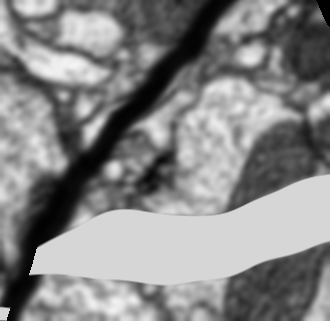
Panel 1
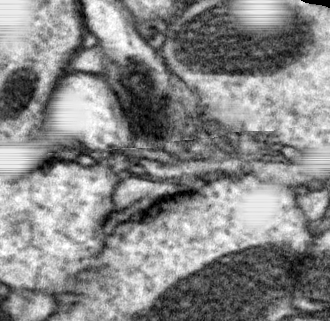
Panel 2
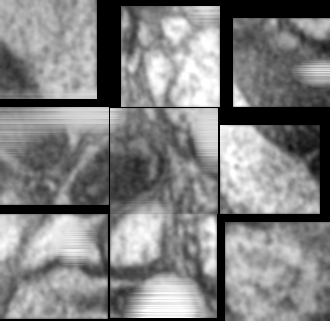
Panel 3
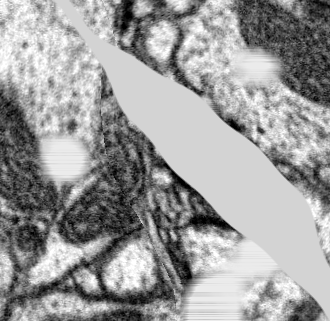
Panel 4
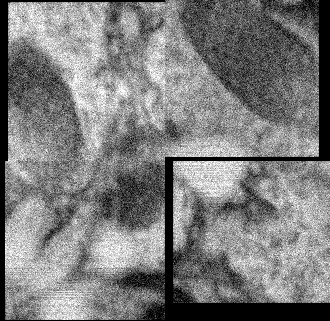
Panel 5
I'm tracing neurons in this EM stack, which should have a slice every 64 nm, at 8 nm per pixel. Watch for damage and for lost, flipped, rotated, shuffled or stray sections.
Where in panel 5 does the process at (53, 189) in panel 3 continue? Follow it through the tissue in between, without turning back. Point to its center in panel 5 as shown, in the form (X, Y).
(64, 205)

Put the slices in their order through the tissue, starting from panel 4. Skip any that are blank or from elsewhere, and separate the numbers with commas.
4, 3, 2, 5, 1

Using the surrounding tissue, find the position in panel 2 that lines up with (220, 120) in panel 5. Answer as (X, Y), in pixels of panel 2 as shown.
(177, 245)

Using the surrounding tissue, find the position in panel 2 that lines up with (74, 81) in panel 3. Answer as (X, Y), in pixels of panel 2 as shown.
(243, 110)

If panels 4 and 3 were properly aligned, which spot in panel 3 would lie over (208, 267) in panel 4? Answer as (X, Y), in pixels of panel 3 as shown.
(229, 275)

